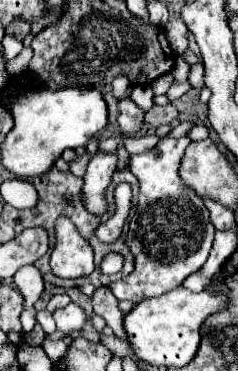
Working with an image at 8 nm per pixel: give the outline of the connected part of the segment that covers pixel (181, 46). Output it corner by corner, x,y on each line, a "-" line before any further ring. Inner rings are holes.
172,20
164,26
166,30
166,38
170,42
170,48
176,52
176,54
182,54
186,48
188,48
188,28
182,20

